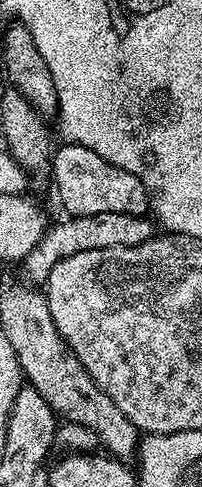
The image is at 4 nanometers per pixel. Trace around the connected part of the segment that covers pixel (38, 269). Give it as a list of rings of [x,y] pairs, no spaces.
[[[99,212],[91,216],[69,216],[58,226],[50,225],[43,238],[39,240],[35,248],[28,252],[23,259],[25,266],[24,277],[30,283],[41,284],[49,277],[51,268],[59,264],[67,256],[75,256],[75,252],[87,252],[99,248],[121,248],[123,246],[138,246],[155,237],[155,222],[152,217],[140,214],[124,214],[123,212]]]

